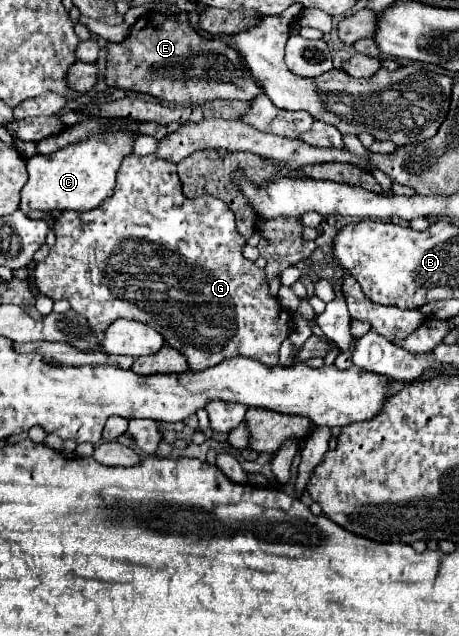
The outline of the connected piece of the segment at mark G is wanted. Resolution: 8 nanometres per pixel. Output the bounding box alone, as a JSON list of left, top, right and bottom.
[35,155,291,371]

